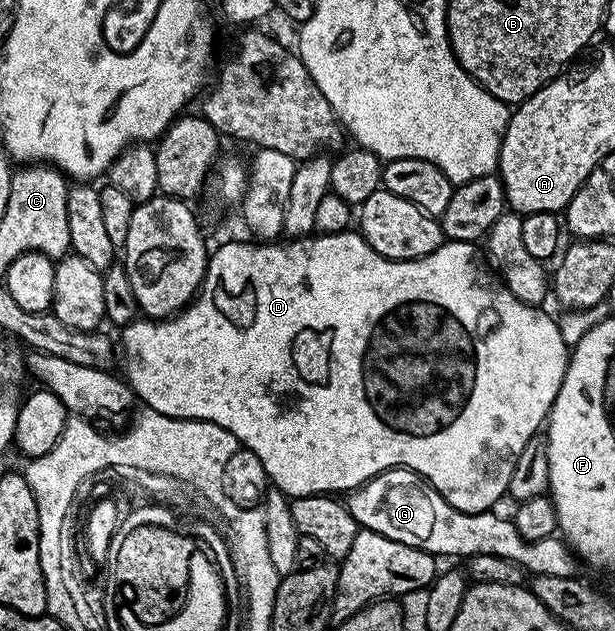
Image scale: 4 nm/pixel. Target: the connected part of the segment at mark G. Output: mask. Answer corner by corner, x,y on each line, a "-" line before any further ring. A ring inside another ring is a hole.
391,472
380,473
372,480
364,482
358,489
353,489
347,494
346,504
350,515
354,515
357,526
360,529
369,529
378,535
386,535
386,539
394,539
398,543
406,543
406,547
418,547
418,551
431,553
437,559
443,557
461,557
467,559
474,555
498,555
498,559
506,559
510,563
523,569
528,575
562,575
563,577
577,576
582,569
582,562
572,552
567,541
559,535
553,535
546,539
522,539
518,535
518,527
507,516
499,517
496,511
485,511
483,513
467,513
458,511
448,502
437,489
429,485
423,479
412,479
416,481
404,481
392,489

